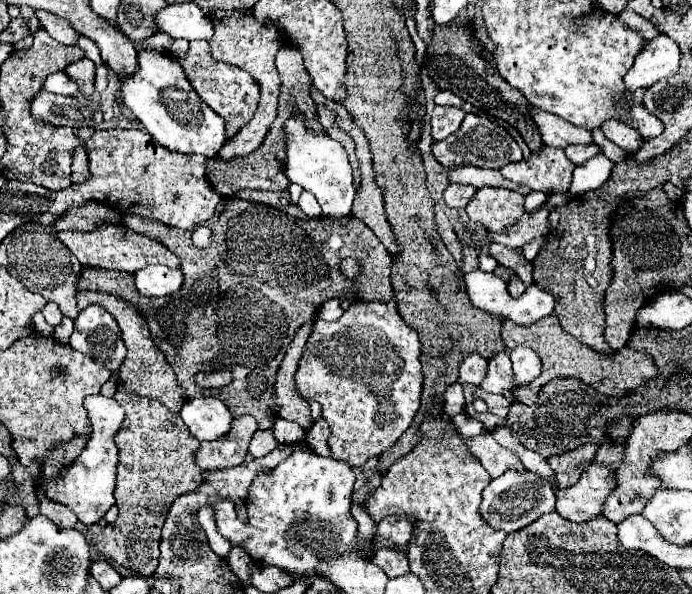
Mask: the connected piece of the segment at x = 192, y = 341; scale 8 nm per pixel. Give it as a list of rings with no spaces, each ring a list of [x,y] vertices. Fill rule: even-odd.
[[[222,198],[222,202],[218,204],[218,210],[216,210],[214,216],[206,222],[206,226],[212,230],[212,238],[210,238],[212,242],[210,242],[208,248],[196,248],[196,246],[192,244],[192,230],[178,230],[178,228],[162,226],[160,222],[144,220],[141,219],[140,216],[128,215],[123,221],[129,230],[132,229],[139,234],[148,236],[148,238],[158,240],[160,244],[164,244],[166,248],[170,248],[174,254],[180,254],[180,260],[182,260],[182,266],[180,266],[180,268],[182,268],[182,272],[184,272],[184,276],[186,276],[182,290],[178,290],[178,292],[174,292],[174,294],[170,294],[170,296],[164,296],[164,298],[142,296],[142,294],[136,290],[136,286],[134,286],[134,276],[130,278],[130,274],[126,274],[126,272],[120,272],[120,270],[102,270],[102,268],[96,268],[96,266],[84,266],[84,270],[82,270],[82,274],[80,274],[80,280],[78,280],[78,290],[100,290],[100,292],[116,294],[118,298],[124,298],[126,302],[130,302],[132,306],[136,306],[138,312],[140,312],[140,314],[144,316],[144,320],[148,322],[148,328],[150,328],[150,334],[152,334],[154,342],[156,342],[158,348],[166,354],[170,366],[172,366],[174,372],[176,372],[178,384],[184,388],[184,392],[186,392],[188,398],[200,398],[200,396],[208,396],[208,394],[210,394],[210,390],[202,390],[202,388],[198,388],[198,386],[194,384],[194,374],[196,374],[198,370],[202,370],[202,368],[216,368],[216,364],[218,364],[218,366],[226,366],[226,368],[232,372],[234,380],[232,380],[230,386],[226,386],[226,388],[220,390],[220,398],[226,400],[226,406],[228,406],[228,410],[232,412],[234,418],[236,418],[236,416],[250,414],[250,416],[258,422],[258,430],[270,430],[270,428],[272,428],[274,418],[278,416],[278,406],[276,406],[276,402],[274,402],[274,376],[276,376],[276,372],[278,372],[278,366],[280,366],[280,362],[282,362],[282,358],[284,358],[284,354],[286,354],[286,350],[288,350],[288,346],[290,346],[294,334],[300,330],[300,326],[304,326],[304,324],[310,322],[310,320],[314,320],[314,310],[316,310],[324,300],[330,300],[330,298],[344,298],[346,292],[356,292],[356,294],[358,294],[358,300],[380,300],[380,302],[390,302],[390,298],[394,298],[394,290],[392,290],[392,284],[390,284],[390,264],[392,264],[392,256],[388,254],[388,250],[384,248],[384,244],[374,236],[374,232],[372,232],[362,220],[358,220],[358,218],[354,218],[354,216],[346,216],[346,218],[340,218],[340,220],[324,218],[324,216],[320,216],[320,218],[316,218],[316,220],[296,220],[296,218],[284,214],[284,212],[278,212],[278,210],[270,208],[270,206],[262,206],[262,204],[254,204],[254,202],[242,202],[242,200],[238,200],[238,198]],[[344,258],[354,258],[354,260],[360,264],[360,274],[358,274],[358,278],[350,280],[350,278],[342,276],[342,272],[340,272],[340,262],[342,262]]]

